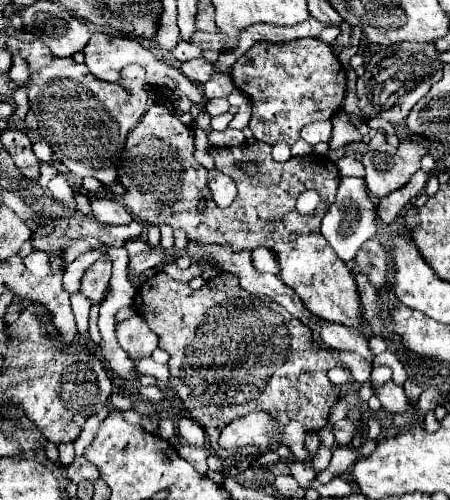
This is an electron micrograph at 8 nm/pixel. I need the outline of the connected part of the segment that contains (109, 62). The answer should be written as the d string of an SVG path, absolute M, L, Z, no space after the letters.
M93 33L91 39L89 39L89 43L85 45L83 53L85 53L85 65L87 65L89 71L91 71L97 79L101 79L101 81L118 81L122 77L134 79L135 75L141 73L141 71L145 74L146 81L153 85L159 83L159 79L163 79L163 77L174 79L175 83L177 83L177 89L183 91L183 95L187 95L189 101L191 101L193 105L197 105L199 111L201 111L201 113L197 115L197 119L195 119L197 127L203 129L207 135L213 131L213 129L211 129L211 117L205 113L205 99L203 99L199 87L197 87L193 81L189 81L179 69L165 65L163 61L159 61L159 59L157 59L149 49L145 49L137 39L129 39L129 37L125 37L125 35Z

